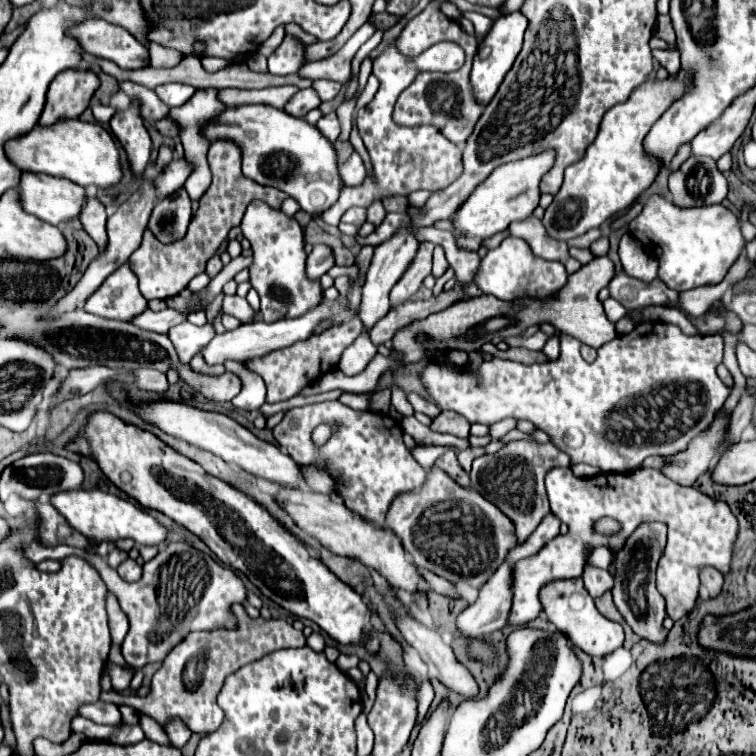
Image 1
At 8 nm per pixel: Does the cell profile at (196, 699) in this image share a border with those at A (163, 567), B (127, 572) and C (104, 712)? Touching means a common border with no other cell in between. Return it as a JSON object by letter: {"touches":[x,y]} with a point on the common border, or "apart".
{"A":{"touches":[208,630]},"B":"apart","C":{"touches":[108,701]}}

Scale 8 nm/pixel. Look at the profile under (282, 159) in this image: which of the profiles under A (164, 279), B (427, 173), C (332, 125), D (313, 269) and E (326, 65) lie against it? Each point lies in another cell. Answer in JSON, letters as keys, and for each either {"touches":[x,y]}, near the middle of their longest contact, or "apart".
{"A":{"touches":[243,172]},"B":{"touches":[335,200]},"C":{"touches":[323,134]},"D":"apart","E":"apart"}

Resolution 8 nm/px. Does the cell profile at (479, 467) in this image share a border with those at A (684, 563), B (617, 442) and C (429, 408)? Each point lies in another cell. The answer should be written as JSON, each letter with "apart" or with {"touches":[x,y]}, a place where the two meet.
{"A":{"touches":[544,483]},"B":{"touches":[562,451]},"C":"apart"}

